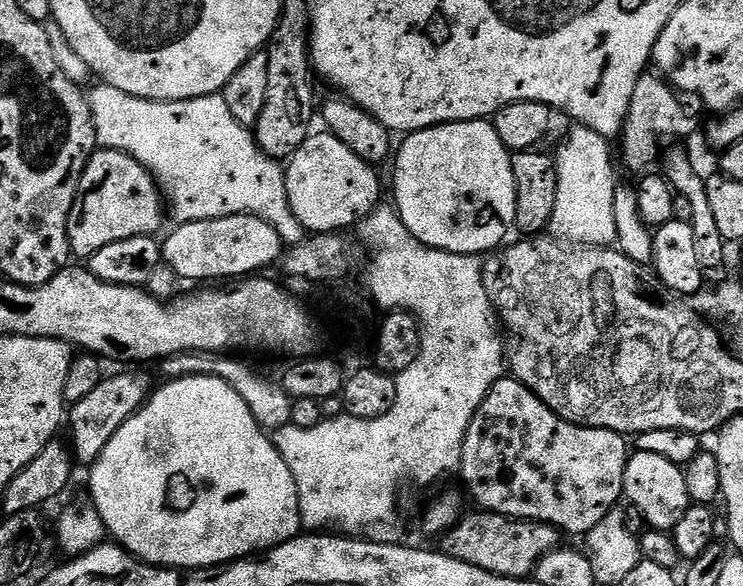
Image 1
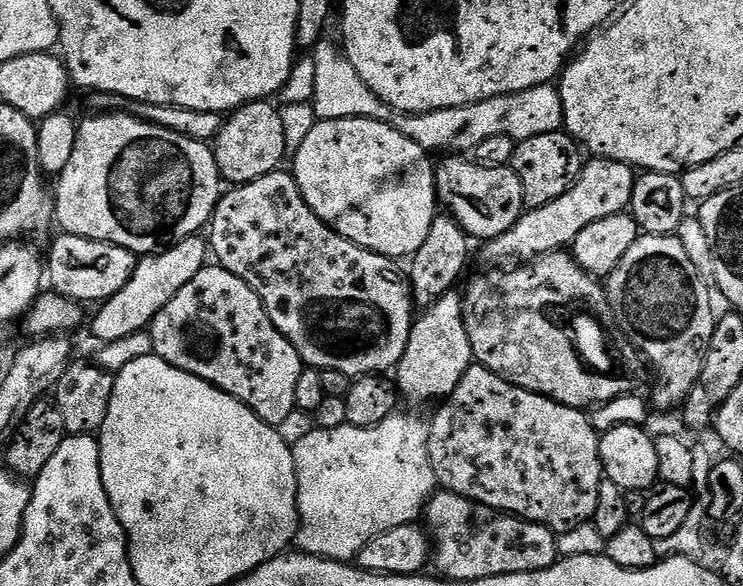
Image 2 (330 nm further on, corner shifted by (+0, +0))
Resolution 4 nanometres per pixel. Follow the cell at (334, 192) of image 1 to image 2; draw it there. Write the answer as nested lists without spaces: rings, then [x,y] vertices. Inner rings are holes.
[[[346,118],[345,120],[319,121],[307,135],[302,146],[298,148],[292,160],[293,164],[290,165],[290,171],[296,177],[298,186],[302,190],[302,198],[306,198],[310,210],[314,210],[314,214],[318,214],[318,218],[322,218],[322,222],[326,222],[329,228],[333,228],[339,236],[354,242],[359,248],[365,248],[383,256],[411,258],[418,250],[418,246],[422,246],[422,242],[426,242],[426,234],[430,234],[430,226],[438,214],[436,173],[434,171],[434,160],[433,164],[432,160],[433,157],[425,152],[422,146],[418,146],[418,142],[410,142],[410,138],[406,138],[406,134],[402,134],[382,122],[367,120],[366,118]]]

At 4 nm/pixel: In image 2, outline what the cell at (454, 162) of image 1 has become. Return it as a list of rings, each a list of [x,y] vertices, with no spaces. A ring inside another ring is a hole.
[[[452,154],[441,159],[436,173],[436,194],[441,205],[444,204],[449,213],[455,216],[469,237],[487,242],[506,234],[510,226],[520,221],[525,211],[522,198],[522,182],[518,182],[518,174],[514,174],[508,166],[489,166],[472,158],[461,158]]]

